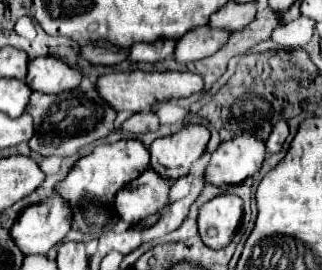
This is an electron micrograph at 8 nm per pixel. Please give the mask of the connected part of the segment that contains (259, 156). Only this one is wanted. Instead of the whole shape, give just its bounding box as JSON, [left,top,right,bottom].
[205,135,265,187]

